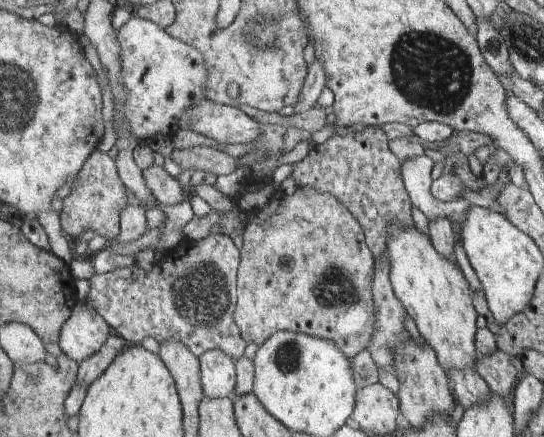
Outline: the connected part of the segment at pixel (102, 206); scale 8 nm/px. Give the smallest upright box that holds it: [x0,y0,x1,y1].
[60,151,128,241]

